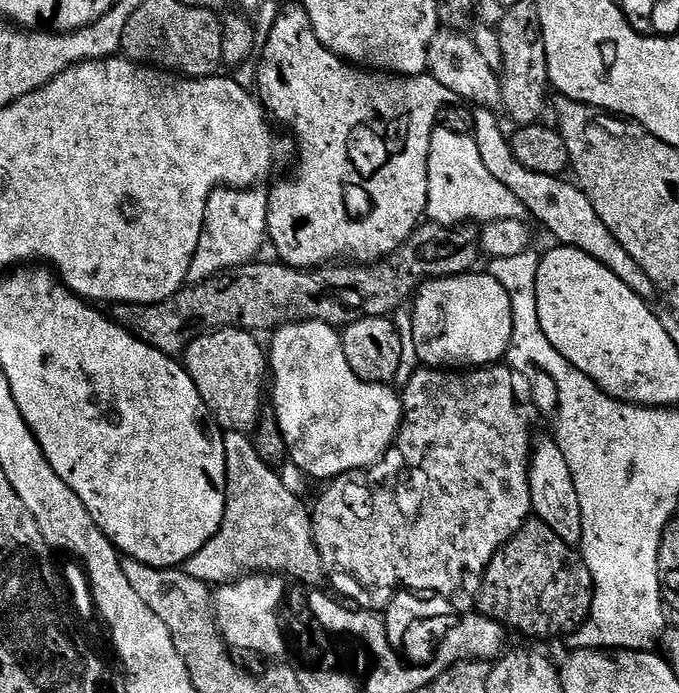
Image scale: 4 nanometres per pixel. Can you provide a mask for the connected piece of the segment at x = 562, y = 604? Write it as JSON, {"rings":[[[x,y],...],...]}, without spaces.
{"rings":[[[530,518],[499,548],[480,582],[479,615],[536,640],[571,637],[592,613],[592,575],[573,545],[562,542],[546,522]]]}

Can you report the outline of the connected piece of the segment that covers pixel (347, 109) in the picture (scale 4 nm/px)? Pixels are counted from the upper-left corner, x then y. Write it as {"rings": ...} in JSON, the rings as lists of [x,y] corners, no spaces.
{"rings":[[[303,3],[292,4],[272,24],[268,32],[268,41],[263,41],[262,55],[258,60],[255,87],[260,88],[258,99],[264,105],[265,112],[273,121],[281,120],[296,131],[300,139],[300,169],[296,172],[296,180],[288,180],[280,188],[280,200],[269,199],[268,202],[268,234],[270,248],[277,252],[279,263],[288,264],[292,268],[313,270],[335,265],[337,262],[351,262],[356,266],[371,266],[396,252],[408,241],[414,229],[419,228],[428,210],[428,151],[432,132],[438,126],[436,120],[443,110],[444,104],[454,104],[457,99],[452,91],[442,86],[430,74],[422,76],[397,76],[391,72],[365,70],[363,67],[350,64],[340,56],[336,56],[322,42],[318,42],[318,34],[314,34],[314,26],[310,26],[310,18],[306,14]]]}

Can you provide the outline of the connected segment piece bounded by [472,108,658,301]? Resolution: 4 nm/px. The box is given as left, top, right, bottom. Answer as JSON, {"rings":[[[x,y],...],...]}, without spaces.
{"rings":[[[476,108],[473,113],[476,128],[472,130],[472,137],[478,146],[478,154],[481,155],[486,170],[522,202],[525,211],[530,216],[532,214],[557,239],[555,240],[557,243],[563,247],[580,249],[584,253],[590,254],[596,261],[606,265],[615,277],[625,282],[626,286],[629,286],[630,290],[634,290],[639,297],[651,301],[658,289],[638,266],[638,262],[630,258],[630,254],[626,253],[622,244],[617,242],[614,234],[607,230],[606,224],[595,213],[594,206],[591,205],[579,185],[571,181],[568,183],[560,176],[528,171],[516,160],[507,133],[504,134],[500,128],[500,122],[496,116],[498,114],[489,108]]]}

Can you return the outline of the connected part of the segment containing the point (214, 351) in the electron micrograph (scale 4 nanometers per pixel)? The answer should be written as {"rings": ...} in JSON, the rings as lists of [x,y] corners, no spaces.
{"rings":[[[220,328],[217,332],[208,332],[205,336],[194,338],[190,346],[182,353],[184,368],[194,378],[194,386],[198,386],[198,394],[202,394],[202,402],[206,402],[208,413],[213,421],[224,432],[251,433],[259,424],[262,415],[260,403],[266,400],[266,381],[270,376],[270,360],[266,348],[259,344],[257,337],[243,328]]]}

